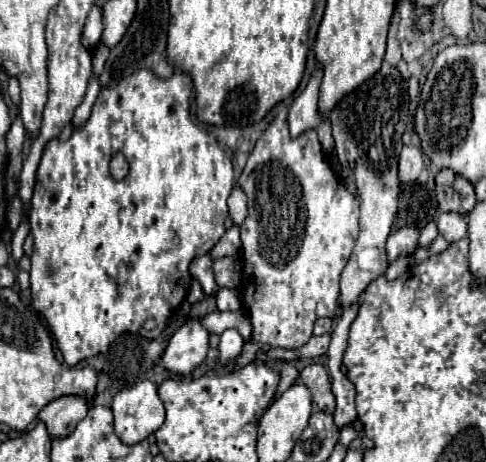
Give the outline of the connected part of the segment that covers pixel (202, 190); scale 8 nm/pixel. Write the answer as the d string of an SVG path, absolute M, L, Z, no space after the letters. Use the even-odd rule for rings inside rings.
M139 69L139 71L123 77L117 85L105 87L97 97L97 103L93 105L91 117L79 129L75 129L67 141L51 139L43 149L43 157L41 157L41 163L37 169L35 193L31 199L31 211L29 211L31 235L35 239L35 249L31 255L31 297L33 297L33 307L47 319L47 323L57 339L63 361L67 365L77 365L83 359L89 359L93 355L109 351L109 347L123 333L139 335L145 339L159 337L161 331L165 329L169 317L187 299L187 293L191 287L191 273L189 273L191 261L195 257L207 255L215 247L215 243L221 239L221 235L225 233L223 223L229 215L227 197L229 197L231 187L235 183L233 163L227 157L219 139L215 139L211 133L201 129L195 123L195 119L191 117L191 97L193 97L193 79L185 71L177 69L177 73L173 77L159 79L151 69ZM115 153L123 153L127 163L129 163L129 173L121 181L115 181L109 173L109 161ZM147 317L153 317L157 321L155 331L143 329L143 323Z

